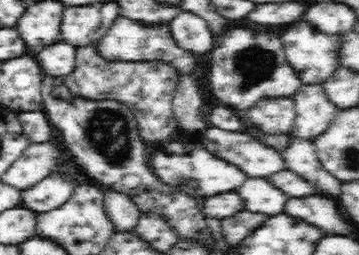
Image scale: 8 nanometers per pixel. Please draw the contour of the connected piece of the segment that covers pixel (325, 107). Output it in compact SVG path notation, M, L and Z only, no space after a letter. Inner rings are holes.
M304 83L292 96L297 110L295 124L289 136L314 140L329 128L339 107L329 100L322 83Z

